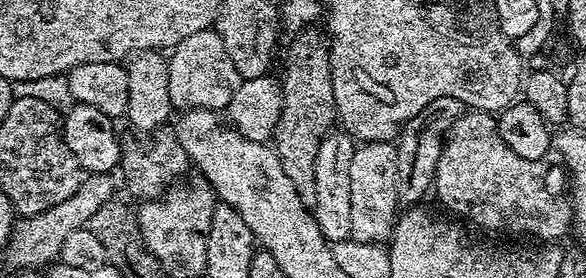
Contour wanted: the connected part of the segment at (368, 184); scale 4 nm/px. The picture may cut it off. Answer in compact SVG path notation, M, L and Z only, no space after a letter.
M365 141L356 148L353 163L349 163L349 195L353 202L350 240L374 245L390 242L401 209L397 187L397 151L391 141Z

